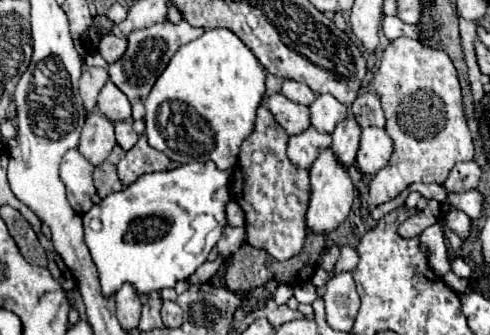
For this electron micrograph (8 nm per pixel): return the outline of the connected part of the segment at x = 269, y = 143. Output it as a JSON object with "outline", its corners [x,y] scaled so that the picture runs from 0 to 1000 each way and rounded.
{"outline":[[[529,316],[520,394],[492,430],[484,490],[471,525],[471,591],[500,633],[504,728],[541,746],[565,776],[590,776],[606,764],[631,699],[622,645],[635,597],[631,513],[594,490],[586,472],[586,394],[561,364],[557,340]]]}

